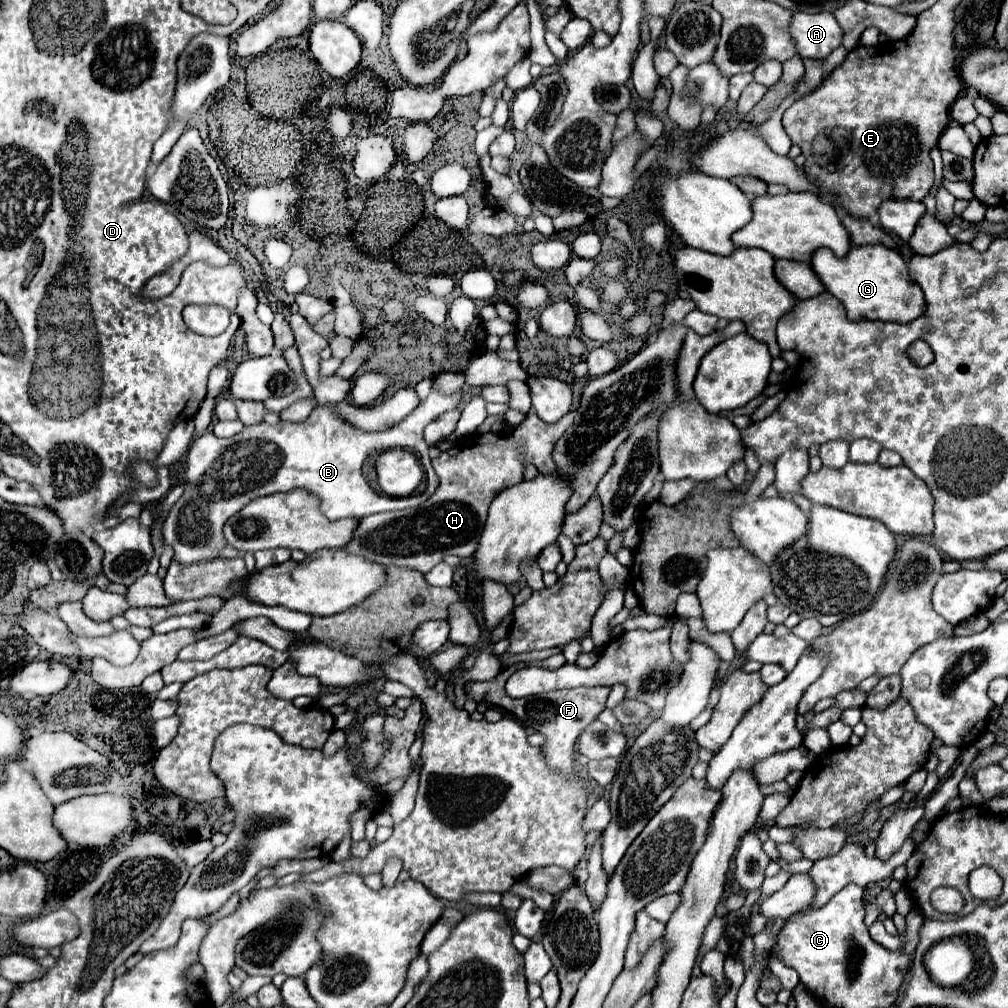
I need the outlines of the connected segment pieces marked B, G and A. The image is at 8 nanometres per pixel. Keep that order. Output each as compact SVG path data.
M432 388L428 398L416 408L416 412L412 412L404 422L396 424L394 428L381 432L360 430L360 428L344 422L344 418L340 418L330 408L322 408L322 406L314 408L312 414L304 422L298 422L298 424L280 420L278 424L270 426L270 424L262 422L256 426L246 426L242 432L238 432L232 438L218 438L212 432L206 432L204 436L198 436L186 452L186 470L184 470L184 486L186 488L184 488L184 494L180 496L180 500L172 506L170 514L168 514L168 522L164 520L162 536L164 536L166 544L170 544L174 548L174 558L182 564L192 564L196 560L212 560L218 556L218 550L222 550L226 546L226 540L222 536L222 526L230 516L234 516L238 510L242 510L250 500L254 500L258 496L287 492L296 488L304 488L310 494L314 494L320 500L320 510L328 520L364 518L364 516L378 514L378 512L418 506L424 502L424 498L430 496L428 490L426 490L426 494L422 494L422 500L390 500L388 496L378 496L364 480L362 464L364 464L368 452L374 452L374 450L380 452L386 448L414 450L414 446L416 446L416 454L420 458L420 464L422 464L424 472L428 474L430 472L430 458L428 458L428 444L424 444L424 438L422 438L422 430L430 420L434 420L436 416L440 416L446 410L458 408L460 404L462 404L462 390L456 390L454 394L446 396L438 388Z
M884 244L852 246L844 258L834 256L834 252L828 248L820 248L812 254L810 266L824 288L844 304L848 320L882 320L906 324L924 314L924 294L920 286L910 280L906 264L894 248Z
M792 12L788 32L802 58L826 58L842 44L844 30L830 12Z

